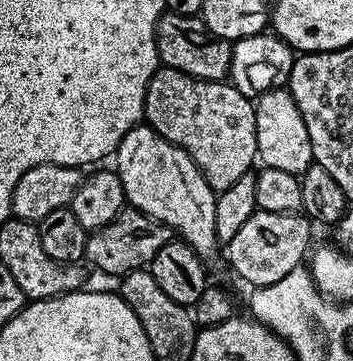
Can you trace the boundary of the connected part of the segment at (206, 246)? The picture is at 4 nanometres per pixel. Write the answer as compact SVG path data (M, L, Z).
M141 124L126 132L114 161L114 169L120 175L124 197L131 209L146 212L146 216L167 226L205 264L212 264L219 254L221 257L222 245L215 234L215 202L218 194L210 188L189 154L160 137L151 126Z

